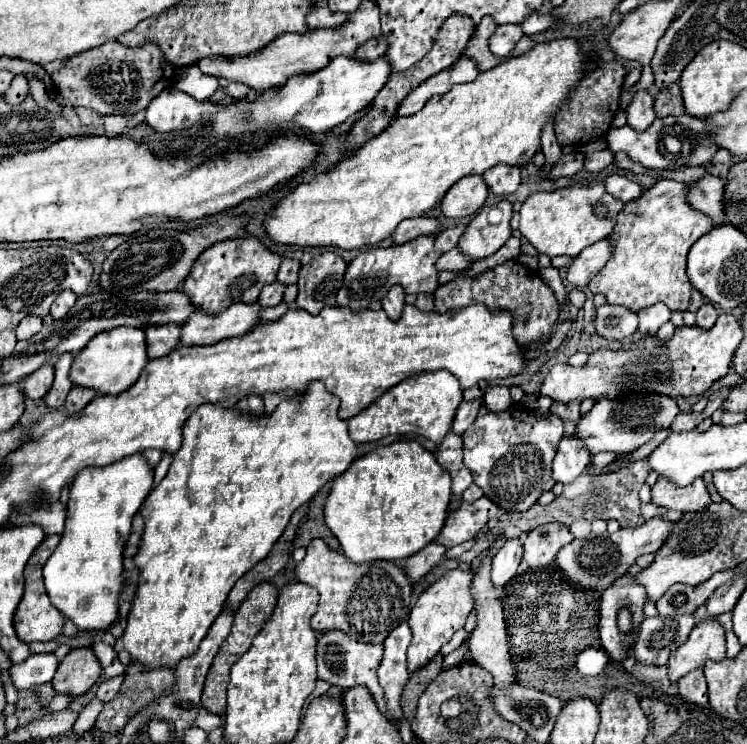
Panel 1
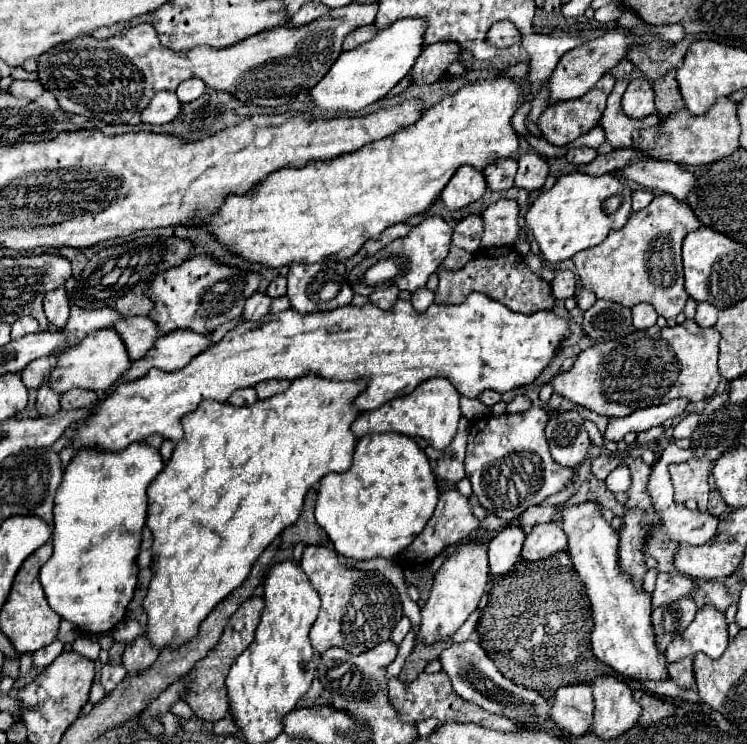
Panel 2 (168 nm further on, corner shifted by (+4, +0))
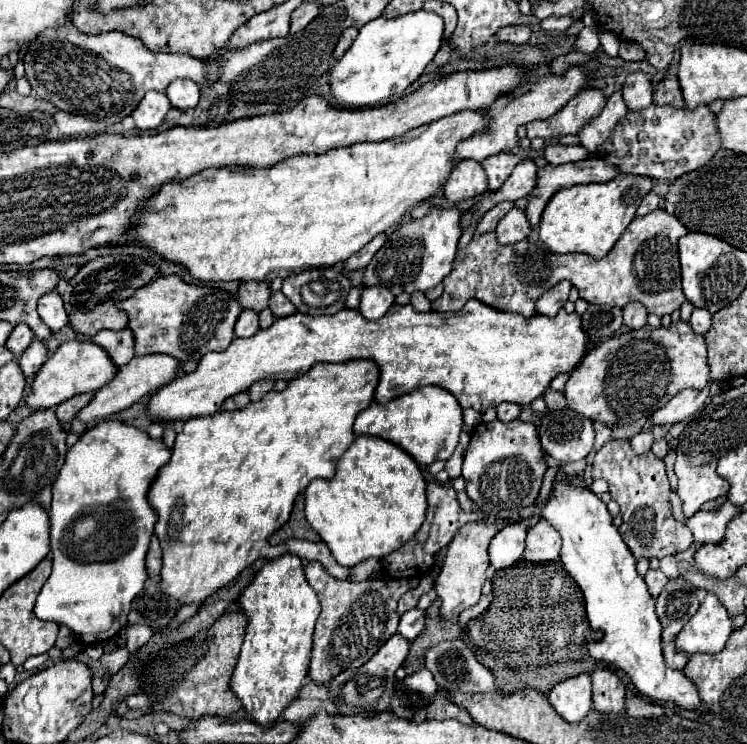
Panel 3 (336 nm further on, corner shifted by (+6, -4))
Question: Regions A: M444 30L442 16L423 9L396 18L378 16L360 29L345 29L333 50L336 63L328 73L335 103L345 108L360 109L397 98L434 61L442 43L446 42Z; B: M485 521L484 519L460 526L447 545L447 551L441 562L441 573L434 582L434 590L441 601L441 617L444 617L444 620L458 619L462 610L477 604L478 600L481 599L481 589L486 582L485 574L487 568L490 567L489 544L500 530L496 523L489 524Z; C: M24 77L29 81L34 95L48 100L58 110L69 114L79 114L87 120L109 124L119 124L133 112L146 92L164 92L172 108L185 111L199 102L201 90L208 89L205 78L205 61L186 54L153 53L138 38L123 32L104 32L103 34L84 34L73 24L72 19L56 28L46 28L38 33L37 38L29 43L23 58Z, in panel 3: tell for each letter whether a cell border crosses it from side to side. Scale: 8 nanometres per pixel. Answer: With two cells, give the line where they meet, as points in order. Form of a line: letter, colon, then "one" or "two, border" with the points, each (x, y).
A: two, border (359, 29), (350, 46), (336, 61)
B: one
C: two, border (201, 89), (191, 79), (176, 77), (164, 91)

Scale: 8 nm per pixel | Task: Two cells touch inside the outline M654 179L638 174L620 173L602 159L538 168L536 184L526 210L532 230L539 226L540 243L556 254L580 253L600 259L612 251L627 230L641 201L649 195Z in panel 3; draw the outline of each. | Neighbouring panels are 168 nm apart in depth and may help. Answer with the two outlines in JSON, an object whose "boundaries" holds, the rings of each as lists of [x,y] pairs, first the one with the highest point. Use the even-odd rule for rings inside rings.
{"boundaries":[[[[585,159],[557,166],[549,164],[545,168],[538,168],[535,188],[529,194],[526,210],[532,230],[537,230],[543,210],[554,193],[581,184],[609,182],[619,173],[602,159]]],[[[619,173],[609,182],[561,189],[543,210],[539,223],[540,243],[556,254],[580,253],[593,259],[605,257],[636,218],[641,201],[652,192],[654,181],[649,176]]]]}

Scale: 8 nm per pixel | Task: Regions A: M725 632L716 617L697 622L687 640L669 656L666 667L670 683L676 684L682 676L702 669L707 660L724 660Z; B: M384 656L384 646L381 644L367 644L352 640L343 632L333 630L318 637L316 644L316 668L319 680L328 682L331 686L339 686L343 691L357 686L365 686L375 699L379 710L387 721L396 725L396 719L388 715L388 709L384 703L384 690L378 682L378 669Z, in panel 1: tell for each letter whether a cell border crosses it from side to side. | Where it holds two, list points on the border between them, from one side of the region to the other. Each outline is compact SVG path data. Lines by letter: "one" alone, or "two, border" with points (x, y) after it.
A: one
B: one

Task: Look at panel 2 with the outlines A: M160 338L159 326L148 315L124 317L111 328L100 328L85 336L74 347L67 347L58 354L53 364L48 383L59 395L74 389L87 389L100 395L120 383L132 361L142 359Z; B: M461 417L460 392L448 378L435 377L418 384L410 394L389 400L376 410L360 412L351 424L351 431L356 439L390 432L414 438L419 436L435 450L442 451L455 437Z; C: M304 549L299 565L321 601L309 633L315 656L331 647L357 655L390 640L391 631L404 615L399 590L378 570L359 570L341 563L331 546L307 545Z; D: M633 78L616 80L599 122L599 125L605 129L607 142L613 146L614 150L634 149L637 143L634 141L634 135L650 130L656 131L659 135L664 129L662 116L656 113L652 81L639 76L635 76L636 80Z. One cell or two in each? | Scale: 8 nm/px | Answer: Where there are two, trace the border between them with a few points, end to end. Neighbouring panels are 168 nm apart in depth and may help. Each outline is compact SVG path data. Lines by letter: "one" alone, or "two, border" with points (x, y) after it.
A: two, border (114, 327), (125, 344), (131, 361)
B: one
C: one
D: two, border (629, 79), (621, 96), (621, 110), (632, 119), (638, 119), (653, 112), (655, 113)

